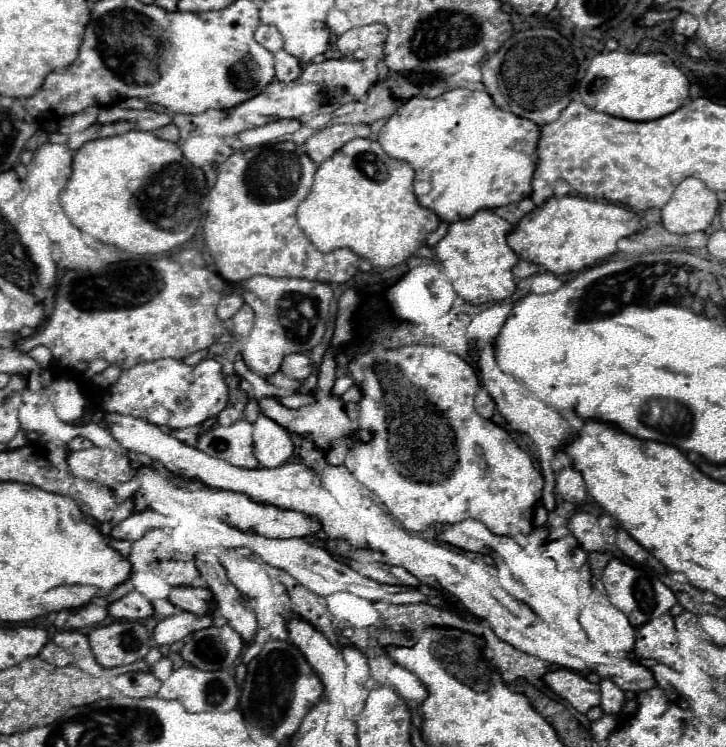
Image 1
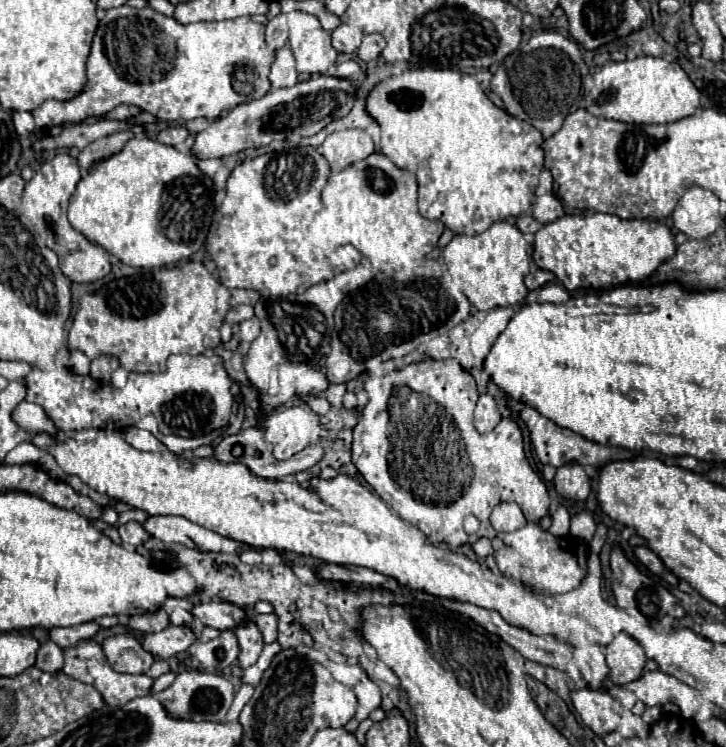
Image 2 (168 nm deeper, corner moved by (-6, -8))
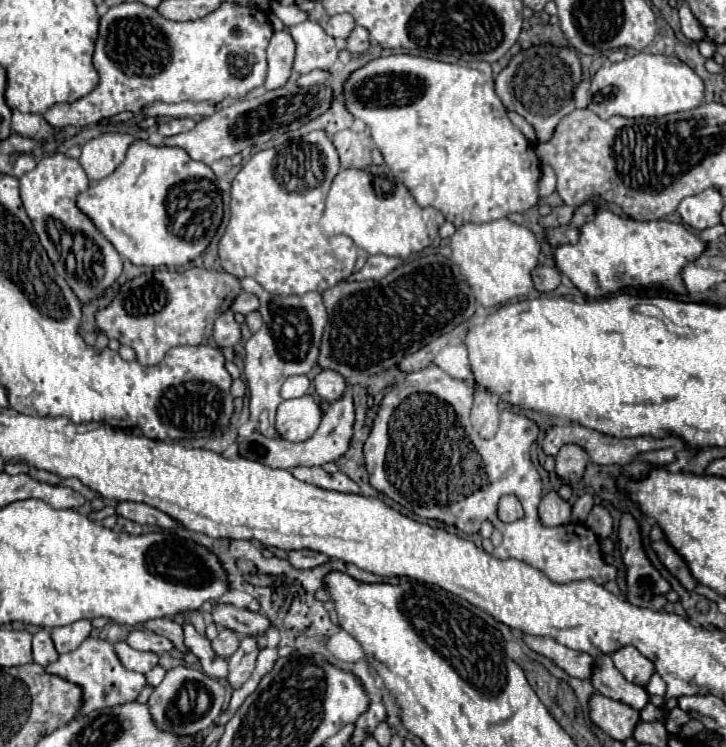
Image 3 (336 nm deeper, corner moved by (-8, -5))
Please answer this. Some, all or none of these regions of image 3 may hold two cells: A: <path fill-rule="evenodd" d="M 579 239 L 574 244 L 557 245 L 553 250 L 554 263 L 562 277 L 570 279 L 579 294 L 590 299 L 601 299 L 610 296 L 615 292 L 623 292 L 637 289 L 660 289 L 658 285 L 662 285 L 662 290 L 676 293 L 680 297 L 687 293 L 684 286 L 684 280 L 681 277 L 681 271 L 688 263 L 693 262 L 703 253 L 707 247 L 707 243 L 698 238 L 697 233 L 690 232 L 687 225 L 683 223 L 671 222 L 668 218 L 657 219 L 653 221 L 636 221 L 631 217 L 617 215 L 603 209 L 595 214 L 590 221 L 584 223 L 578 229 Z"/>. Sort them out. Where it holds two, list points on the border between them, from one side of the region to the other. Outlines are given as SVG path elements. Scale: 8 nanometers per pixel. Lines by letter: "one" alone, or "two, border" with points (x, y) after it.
A: one

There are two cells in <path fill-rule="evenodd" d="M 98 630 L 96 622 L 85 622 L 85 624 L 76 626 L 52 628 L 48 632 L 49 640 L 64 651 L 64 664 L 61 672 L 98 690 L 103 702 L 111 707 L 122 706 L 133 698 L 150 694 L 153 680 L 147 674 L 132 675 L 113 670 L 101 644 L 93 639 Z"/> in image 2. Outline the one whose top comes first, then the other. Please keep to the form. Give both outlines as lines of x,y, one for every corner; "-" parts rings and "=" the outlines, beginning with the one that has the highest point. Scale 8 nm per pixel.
85,622
76,626
67,626
60,628
52,628
48,632
48,638
54,642
62,651
75,648
77,644
85,640
93,639
99,627
96,622
=
94,639
82,641
75,648
66,649
61,672
98,690
103,702
111,707
122,706
133,698
150,694
153,681
147,674
132,675
115,672
106,659
101,644

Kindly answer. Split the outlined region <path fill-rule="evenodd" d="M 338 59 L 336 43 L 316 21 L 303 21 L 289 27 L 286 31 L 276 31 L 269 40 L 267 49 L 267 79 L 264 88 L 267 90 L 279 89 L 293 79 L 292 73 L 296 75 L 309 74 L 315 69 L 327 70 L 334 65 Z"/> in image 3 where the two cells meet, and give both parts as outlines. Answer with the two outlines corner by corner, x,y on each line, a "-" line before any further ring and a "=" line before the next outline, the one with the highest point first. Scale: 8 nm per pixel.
303,21
289,27
295,44
293,70
296,75
309,74
315,69
327,70
338,59
336,43
316,21
=
289,30
273,33
267,49
267,79
263,87
279,89
293,79
294,58
295,44

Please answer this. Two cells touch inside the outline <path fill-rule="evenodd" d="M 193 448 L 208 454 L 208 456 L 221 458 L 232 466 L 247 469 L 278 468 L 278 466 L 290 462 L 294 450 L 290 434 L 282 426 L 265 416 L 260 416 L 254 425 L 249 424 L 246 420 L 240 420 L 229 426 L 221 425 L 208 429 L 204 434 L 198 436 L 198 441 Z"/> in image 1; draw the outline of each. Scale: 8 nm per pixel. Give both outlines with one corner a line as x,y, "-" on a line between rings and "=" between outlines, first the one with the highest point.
260,416
253,425
253,453
260,468
278,468
293,457
290,434
276,422
=
246,420
208,429
198,436
193,448
208,456
221,458
232,466
247,469
258,467
253,453
253,424
249,424

